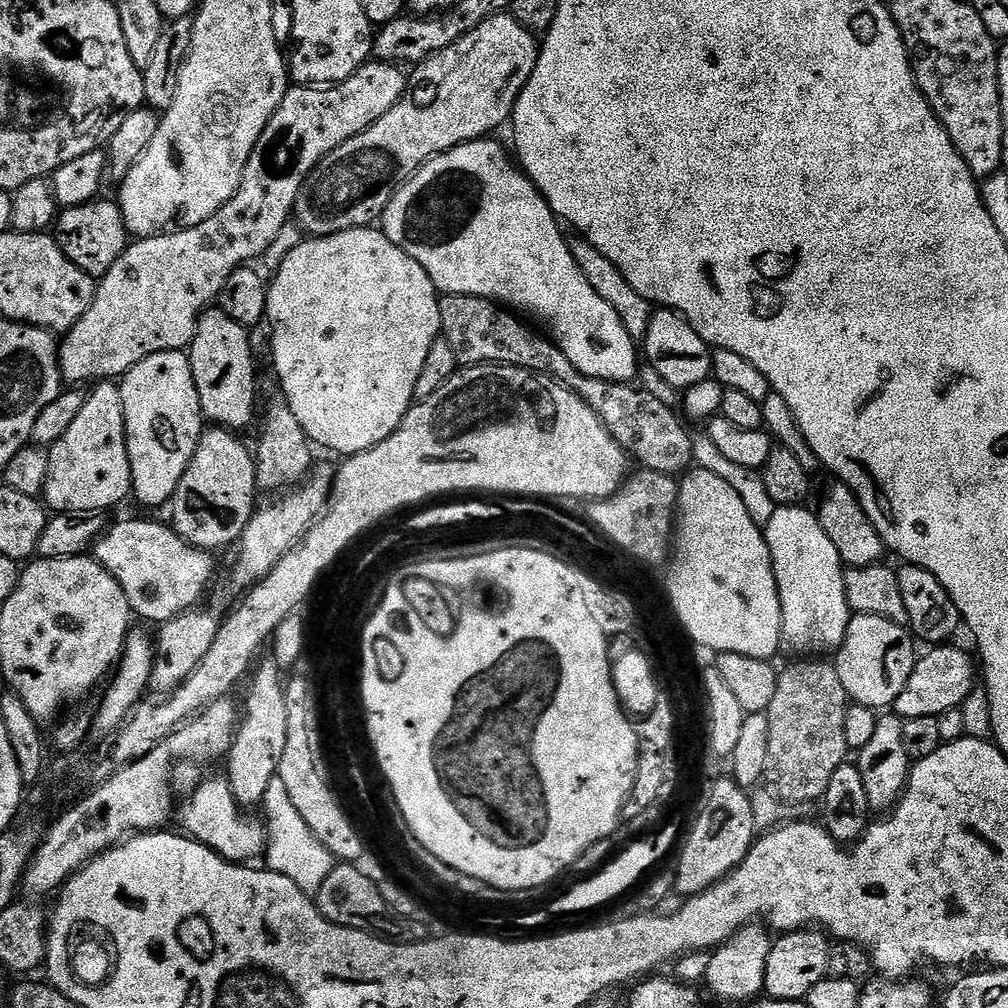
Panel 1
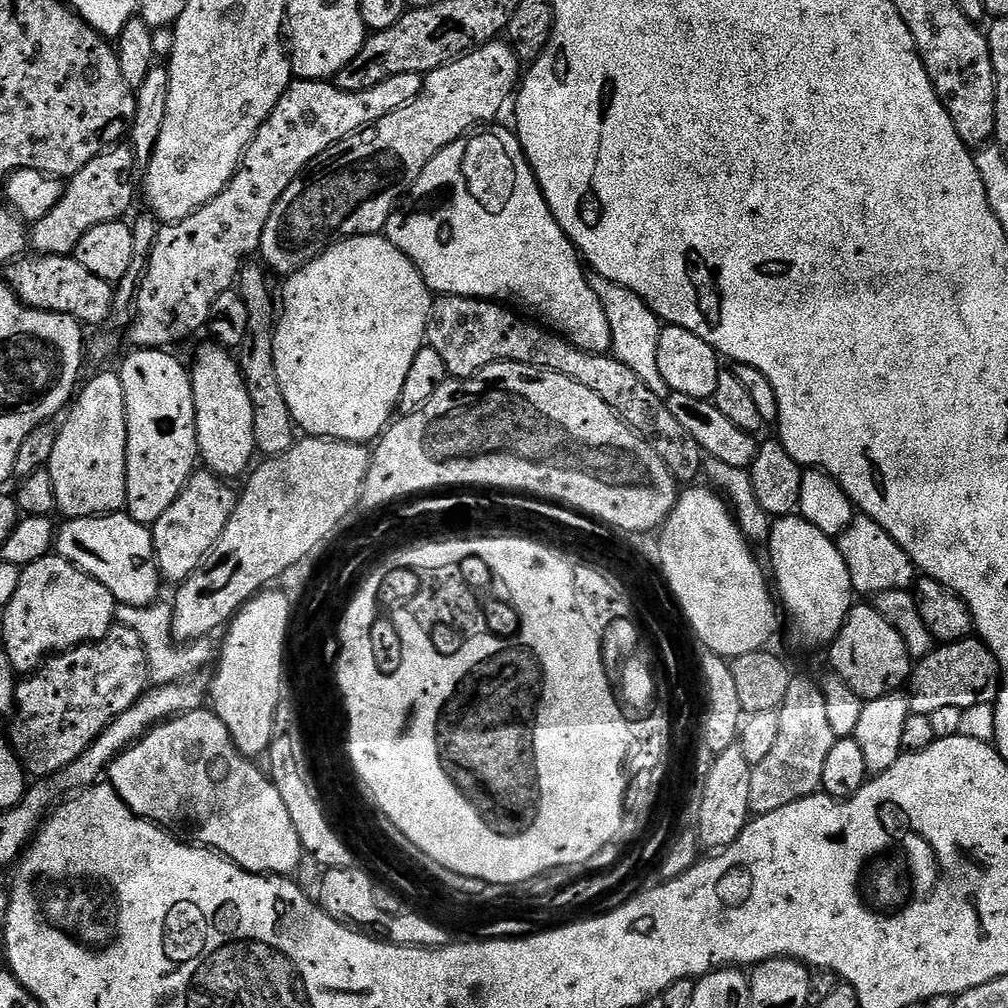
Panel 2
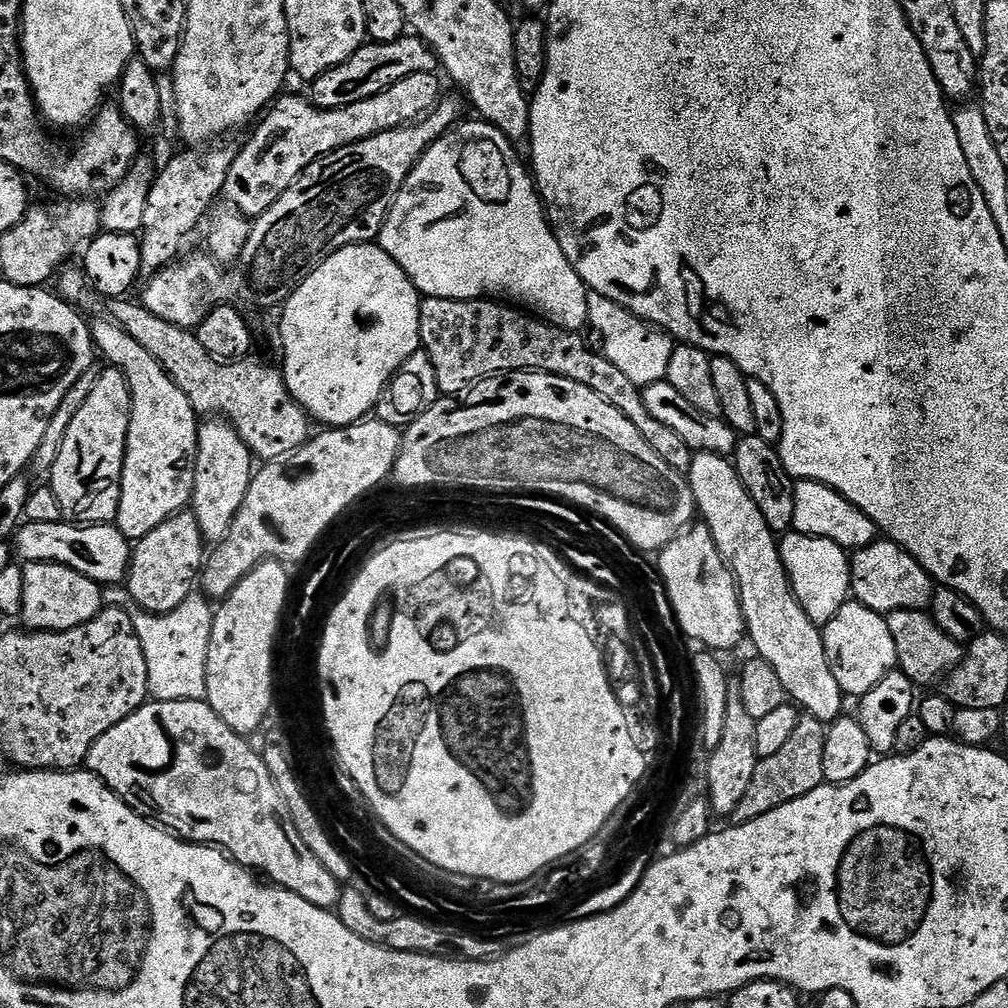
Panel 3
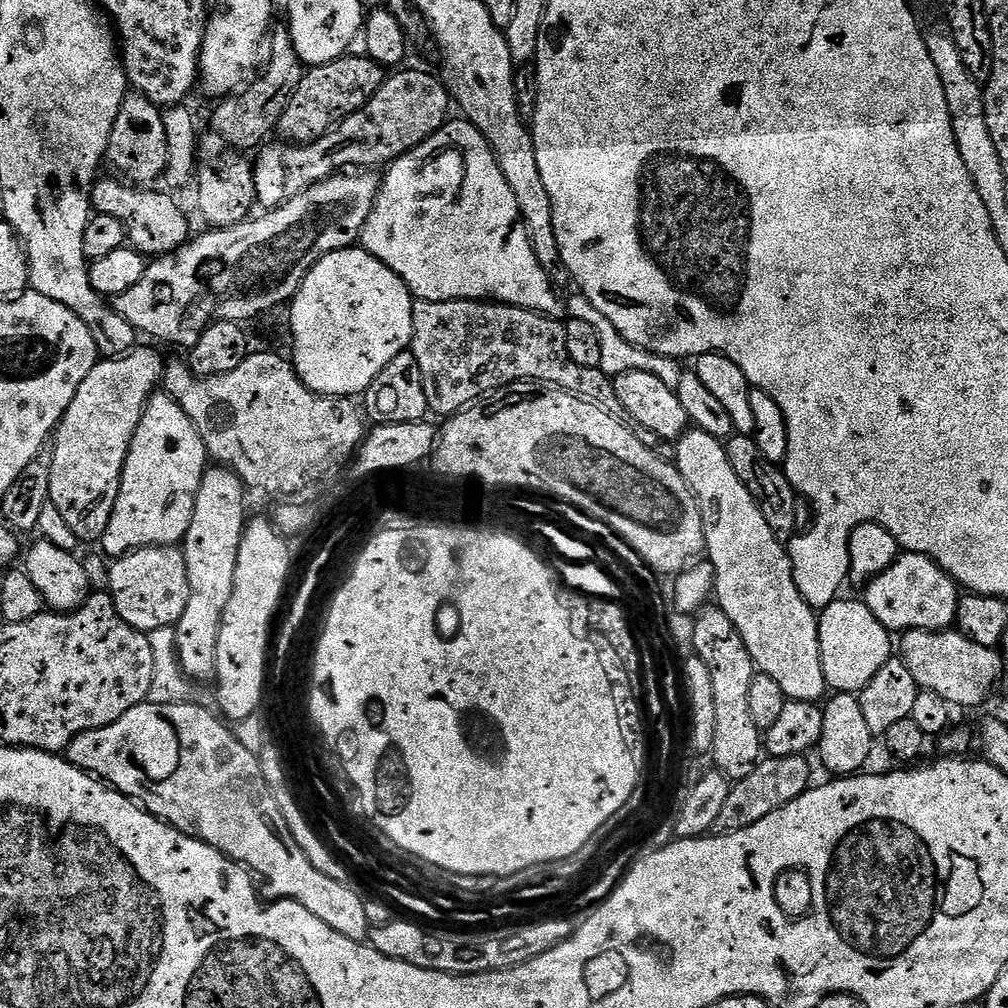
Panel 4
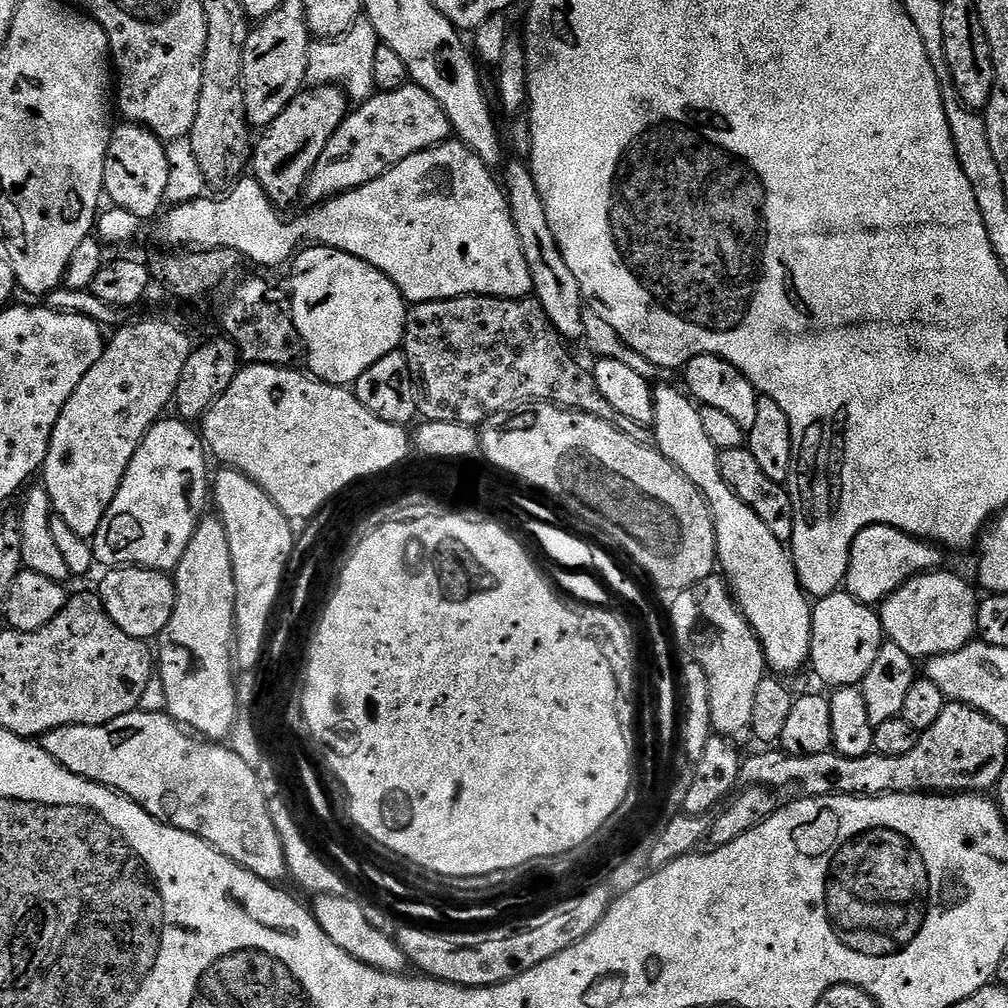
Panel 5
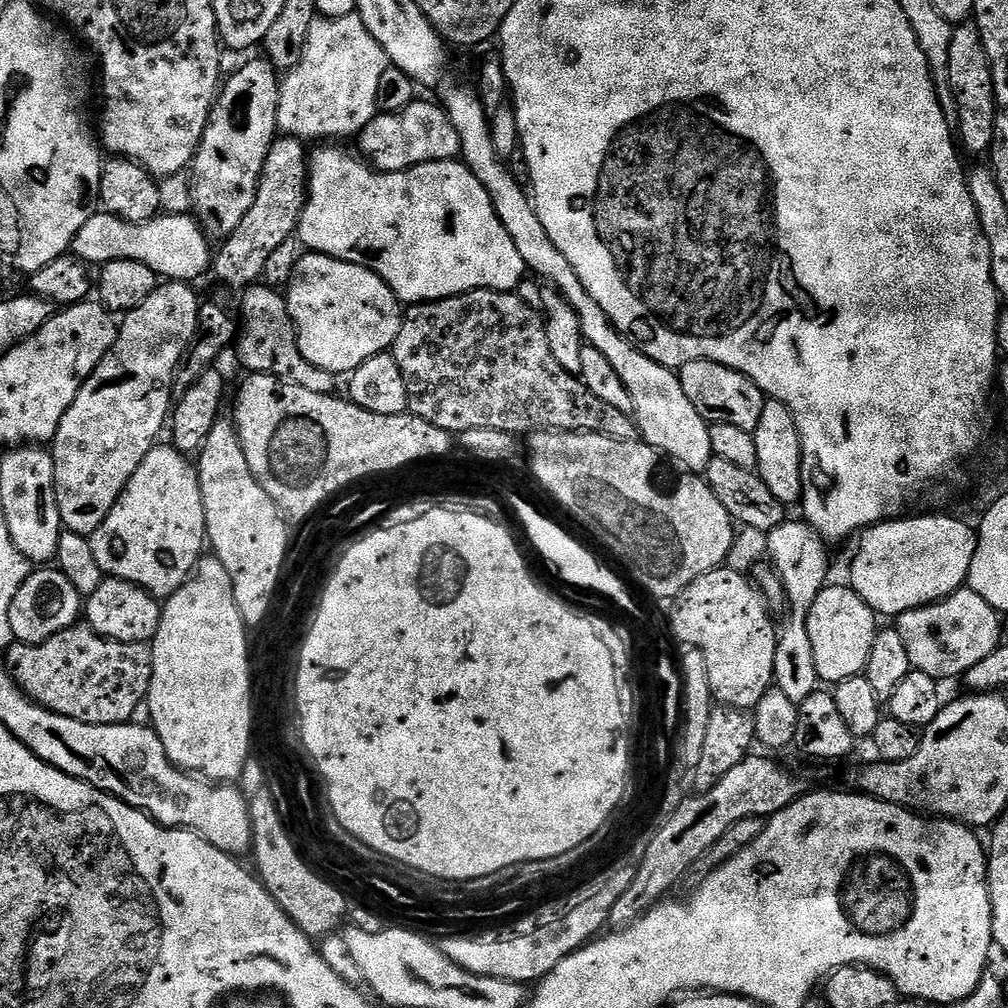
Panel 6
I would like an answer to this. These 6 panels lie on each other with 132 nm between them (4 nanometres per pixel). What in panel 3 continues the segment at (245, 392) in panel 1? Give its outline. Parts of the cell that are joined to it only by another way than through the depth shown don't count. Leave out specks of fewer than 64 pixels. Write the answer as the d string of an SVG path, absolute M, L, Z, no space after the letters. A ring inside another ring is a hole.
M208 418L199 425L196 434L196 473L190 508L195 512L196 521L209 545L215 546L226 538L248 493L254 475L252 463L252 452L227 421Z

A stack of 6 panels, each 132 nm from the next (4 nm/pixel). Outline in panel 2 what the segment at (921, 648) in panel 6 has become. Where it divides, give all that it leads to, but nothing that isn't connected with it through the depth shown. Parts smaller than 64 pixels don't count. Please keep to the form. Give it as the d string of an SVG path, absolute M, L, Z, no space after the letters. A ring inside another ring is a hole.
M856 514L835 543L849 570L853 593L860 595L861 592L868 596L864 598L874 598L886 590L911 589L918 579L918 569L906 550L898 546L898 542L894 542L892 536L886 534L886 530L882 530L882 526L878 526L878 522L869 516Z

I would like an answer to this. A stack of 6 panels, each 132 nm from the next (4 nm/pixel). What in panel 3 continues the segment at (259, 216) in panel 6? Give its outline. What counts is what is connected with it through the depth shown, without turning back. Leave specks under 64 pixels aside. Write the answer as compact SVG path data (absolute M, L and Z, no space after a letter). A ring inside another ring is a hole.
M415 34L399 36L394 42L365 42L353 56L346 58L346 62L326 70L317 80L311 81L310 99L318 108L350 106L394 86L394 82L402 82L402 78L410 78L410 74L436 72L437 68L436 53Z

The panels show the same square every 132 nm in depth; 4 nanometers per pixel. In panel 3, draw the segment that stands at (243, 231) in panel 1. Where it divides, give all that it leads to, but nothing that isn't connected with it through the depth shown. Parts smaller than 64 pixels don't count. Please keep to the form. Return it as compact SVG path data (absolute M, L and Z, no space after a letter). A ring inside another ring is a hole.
M423 72L410 74L410 78L402 78L402 82L394 82L394 86L385 88L384 91L374 94L370 98L362 98L362 102L354 102L350 106L341 108L318 108L311 99L300 96L281 95L263 113L262 119L251 129L252 137L236 153L234 162L230 166L230 174L226 174L226 182L222 193L223 199L231 207L237 208L243 216L255 218L261 216L286 190L300 177L315 160L329 156L347 144L370 138L374 134L382 134L386 130L403 128L404 125L413 123L425 116L440 103L440 80L436 72Z

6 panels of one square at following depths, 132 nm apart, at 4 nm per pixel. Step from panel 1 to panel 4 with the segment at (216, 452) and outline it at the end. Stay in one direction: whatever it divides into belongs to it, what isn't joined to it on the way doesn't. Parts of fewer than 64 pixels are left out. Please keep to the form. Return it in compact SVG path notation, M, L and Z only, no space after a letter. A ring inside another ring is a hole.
M180 546L143 548L113 559L109 570L108 595L122 618L134 630L150 633L173 627L190 602L190 578L186 575L186 558Z

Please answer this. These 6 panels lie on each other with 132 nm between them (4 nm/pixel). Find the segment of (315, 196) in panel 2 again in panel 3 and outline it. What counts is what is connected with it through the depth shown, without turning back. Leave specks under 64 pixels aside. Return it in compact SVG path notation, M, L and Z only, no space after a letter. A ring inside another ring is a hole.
M448 98L441 99L440 103L428 113L427 116L413 122L404 125L403 128L395 128L394 130L386 130L382 134L374 134L370 138L365 140L359 140L353 144L347 144L342 146L338 150L334 150L329 156L323 156L320 160L315 160L313 164L306 169L306 171L293 182L286 190L286 194L282 194L282 198L278 198L278 202L274 202L274 206L270 206L270 210L266 210L261 216L255 217L252 224L252 233L250 238L246 242L246 248L242 250L242 254L234 262L233 270L229 276L224 276L224 272L219 263L213 260L211 256L207 254L201 254L201 256L188 256L177 259L175 262L163 268L161 272L156 273L154 276L147 277L146 283L148 284L144 288L144 297L142 297L142 303L146 310L150 310L150 314L156 314L158 318L162 318L166 322L172 322L174 326L182 326L189 330L195 330L199 324L204 321L206 314L210 309L215 308L218 302L236 302L236 299L240 299L241 305L253 304L256 308L272 308L275 306L283 305L284 301L292 297L292 292L299 284L303 282L305 278L317 268L322 261L324 261L328 255L332 252L342 250L346 246L351 244L367 244L375 241L380 234L380 228L384 225L384 219L388 216L388 212L392 208L392 203L396 201L396 195L402 190L402 186L406 182L406 178L414 170L414 166L422 158L422 154L429 148L429 146L436 141L440 136L445 136L447 132L461 119L460 116L460 104L456 100L448 100Z

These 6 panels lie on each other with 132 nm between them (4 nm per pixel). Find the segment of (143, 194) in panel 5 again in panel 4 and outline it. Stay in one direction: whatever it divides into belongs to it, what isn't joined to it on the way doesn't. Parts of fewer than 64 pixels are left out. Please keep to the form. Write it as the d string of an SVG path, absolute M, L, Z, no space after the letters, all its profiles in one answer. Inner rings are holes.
M132 90L124 97L122 110L114 118L114 130L110 130L107 163L117 168L119 175L133 186L152 186L167 170L166 131L164 113L159 104L150 102L142 93Z

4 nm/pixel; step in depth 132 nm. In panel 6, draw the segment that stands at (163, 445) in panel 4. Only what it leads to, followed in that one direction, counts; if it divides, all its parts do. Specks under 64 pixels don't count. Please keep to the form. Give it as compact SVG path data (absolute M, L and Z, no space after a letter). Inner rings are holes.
M157 446L152 448L150 454L146 454L146 458L142 458L142 466L138 466L138 470L134 470L130 482L126 485L123 494L121 494L114 506L114 510L110 510L106 522L102 522L102 526L98 526L98 530L90 537L92 549L94 550L94 558L98 558L98 566L104 572L105 577L134 582L138 586L145 588L151 596L167 598L173 596L185 584L188 577L195 572L197 564L200 563L206 552L206 529L204 526L202 490L200 489L200 473L197 465L193 461L191 464L188 460L191 459L185 453L171 446L165 446L165 448L163 446Z

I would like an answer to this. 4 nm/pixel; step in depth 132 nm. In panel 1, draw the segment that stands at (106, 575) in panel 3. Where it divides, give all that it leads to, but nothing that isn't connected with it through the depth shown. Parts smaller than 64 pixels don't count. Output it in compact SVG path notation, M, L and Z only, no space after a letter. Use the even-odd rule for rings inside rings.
M120 520L113 528L111 525L94 545L94 558L115 578L118 586L122 586L133 613L139 619L141 616L155 622L173 620L180 613L195 609L199 605L196 603L205 599L218 572L211 551L186 543L175 528L164 524L156 520Z

